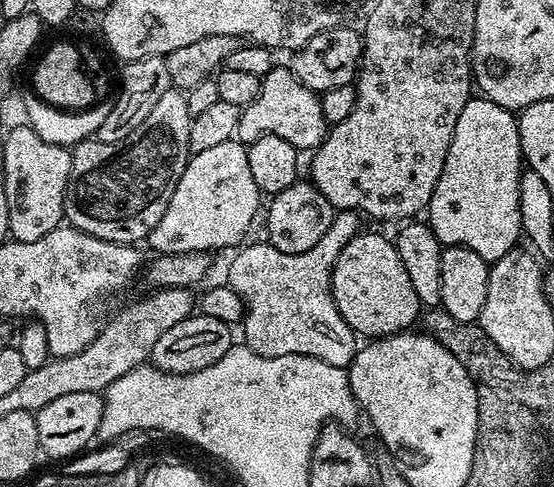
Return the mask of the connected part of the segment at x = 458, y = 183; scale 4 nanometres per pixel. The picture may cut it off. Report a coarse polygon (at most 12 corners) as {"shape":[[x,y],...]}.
{"shape":[[470,98],[427,223],[495,261],[518,247],[518,117]]}

